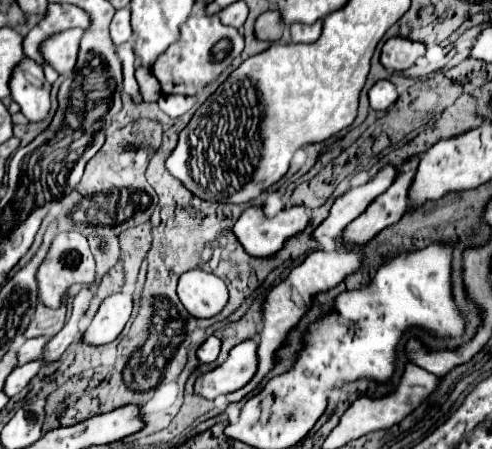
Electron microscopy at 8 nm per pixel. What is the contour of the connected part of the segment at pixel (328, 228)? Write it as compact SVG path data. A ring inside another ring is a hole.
M385 165L379 169L379 173L367 181L365 185L353 187L349 189L345 195L337 197L329 217L315 229L313 237L321 237L321 235L329 235L333 239L339 237L341 229L353 221L355 217L359 217L359 213L363 213L369 207L369 201L377 199L381 193L385 193L385 189L389 189L389 185L393 185L393 181L399 175L399 167L395 165Z

